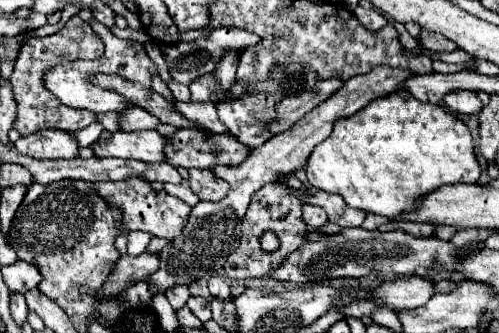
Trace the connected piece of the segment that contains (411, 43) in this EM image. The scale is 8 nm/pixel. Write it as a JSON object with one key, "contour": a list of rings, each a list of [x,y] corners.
{"contour":[[[395,21],[393,23],[395,29],[399,34],[399,40],[402,46],[406,49],[422,48],[422,46],[413,38],[405,29],[404,24]]]}

